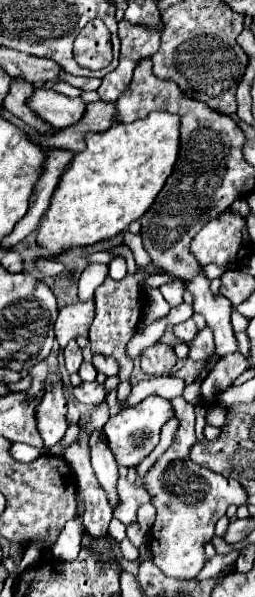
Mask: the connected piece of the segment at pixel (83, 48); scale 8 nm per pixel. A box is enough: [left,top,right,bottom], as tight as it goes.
[73,19,110,70]

